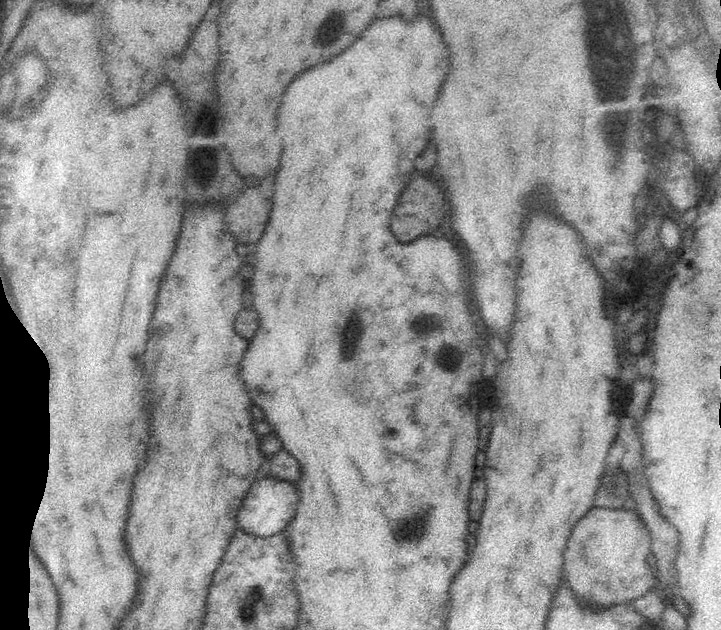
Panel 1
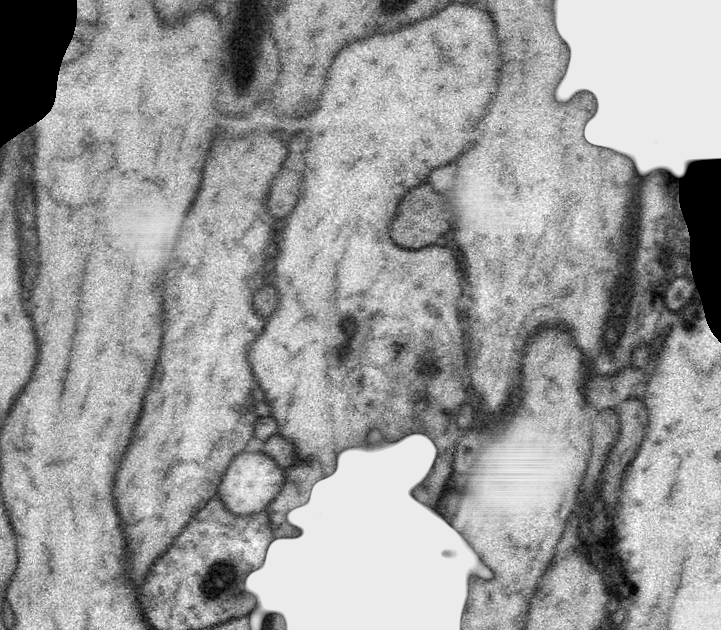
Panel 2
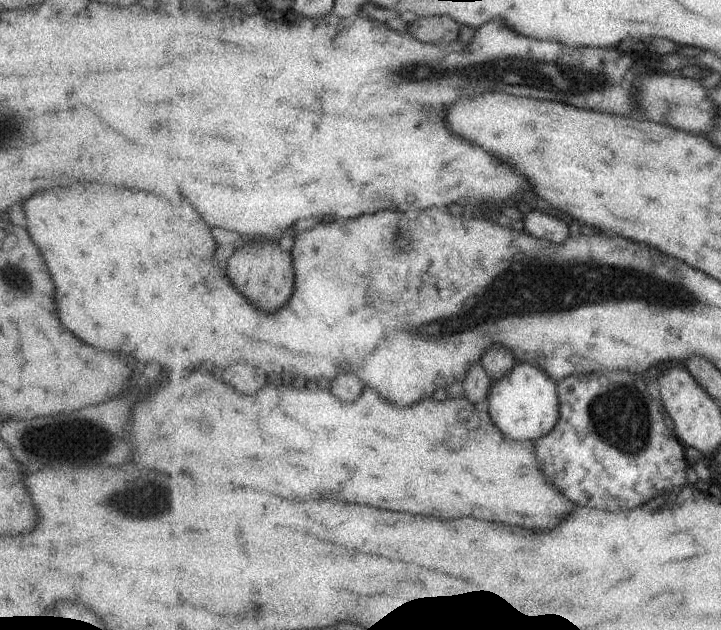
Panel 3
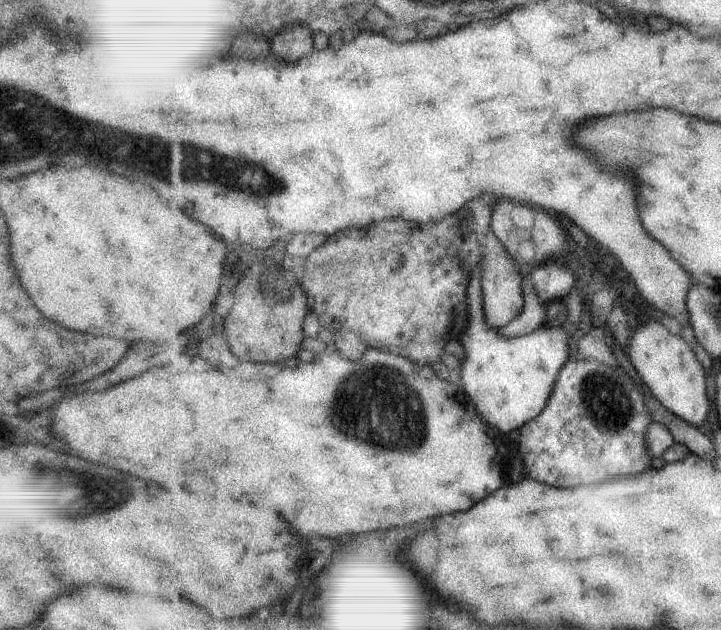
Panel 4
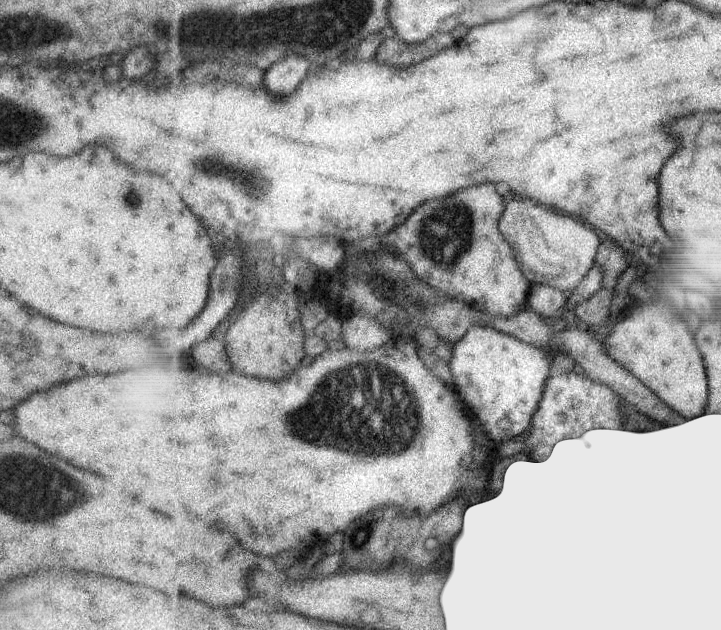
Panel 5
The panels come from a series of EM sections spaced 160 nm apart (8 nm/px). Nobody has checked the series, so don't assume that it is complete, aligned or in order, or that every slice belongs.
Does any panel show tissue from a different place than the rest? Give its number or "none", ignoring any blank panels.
none

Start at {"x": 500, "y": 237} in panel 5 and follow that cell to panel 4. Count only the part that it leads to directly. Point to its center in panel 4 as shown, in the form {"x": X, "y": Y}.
{"x": 472, "y": 230}

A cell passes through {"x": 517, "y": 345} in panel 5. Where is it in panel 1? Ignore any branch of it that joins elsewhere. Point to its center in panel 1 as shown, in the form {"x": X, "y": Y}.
{"x": 265, "y": 511}

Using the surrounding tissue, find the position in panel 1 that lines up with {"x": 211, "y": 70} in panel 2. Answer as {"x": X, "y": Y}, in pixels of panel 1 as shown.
{"x": 175, "y": 96}

